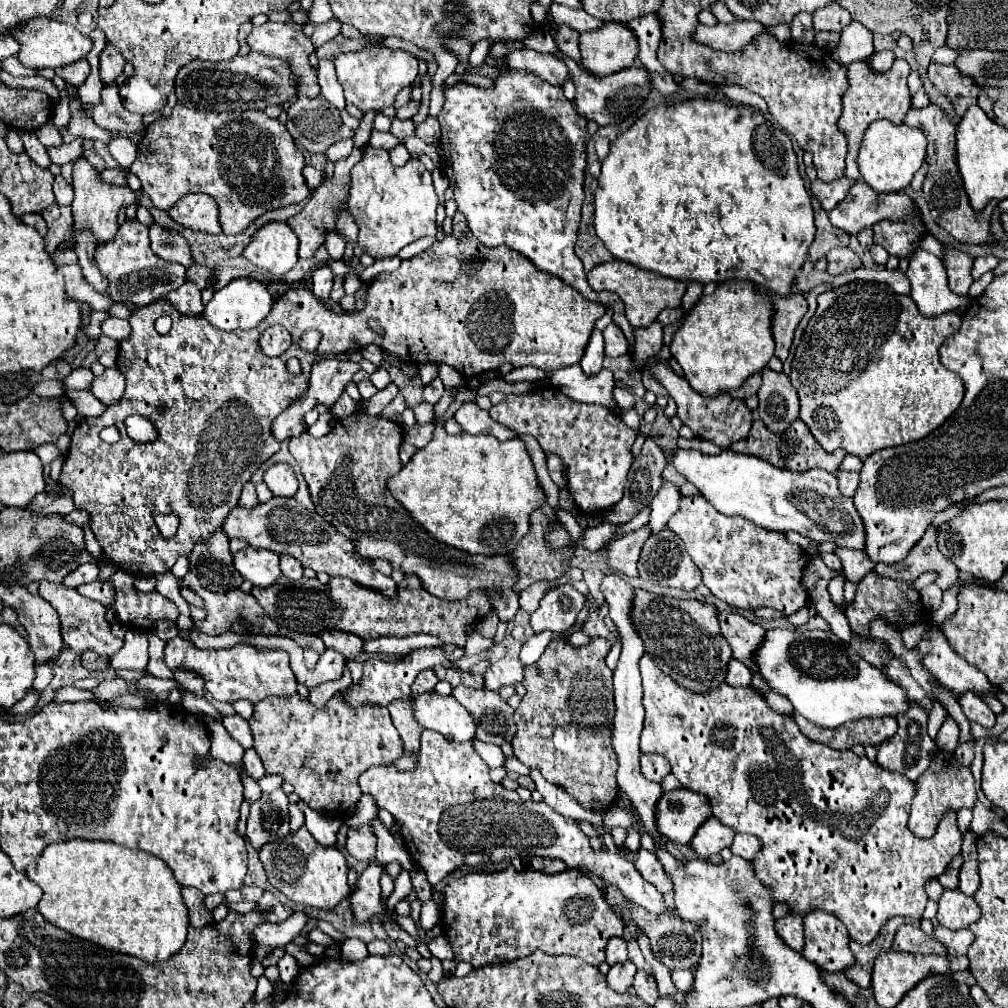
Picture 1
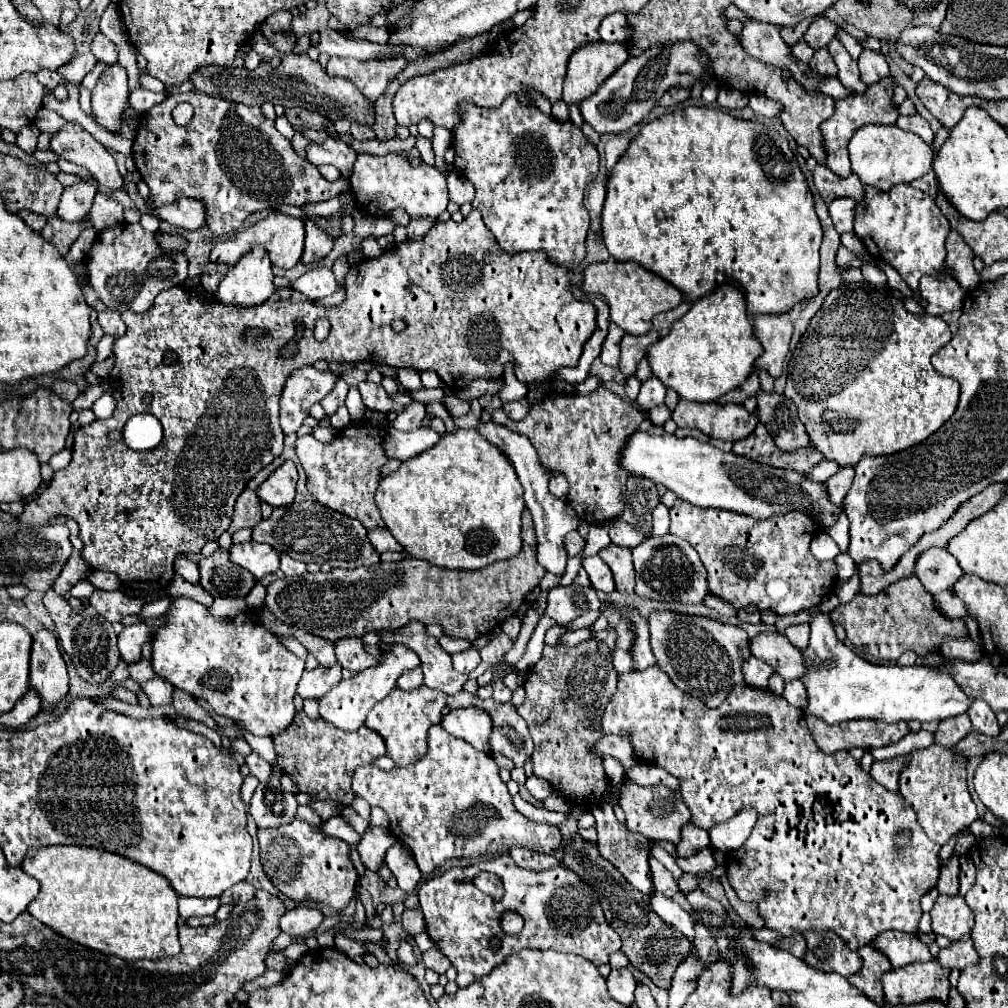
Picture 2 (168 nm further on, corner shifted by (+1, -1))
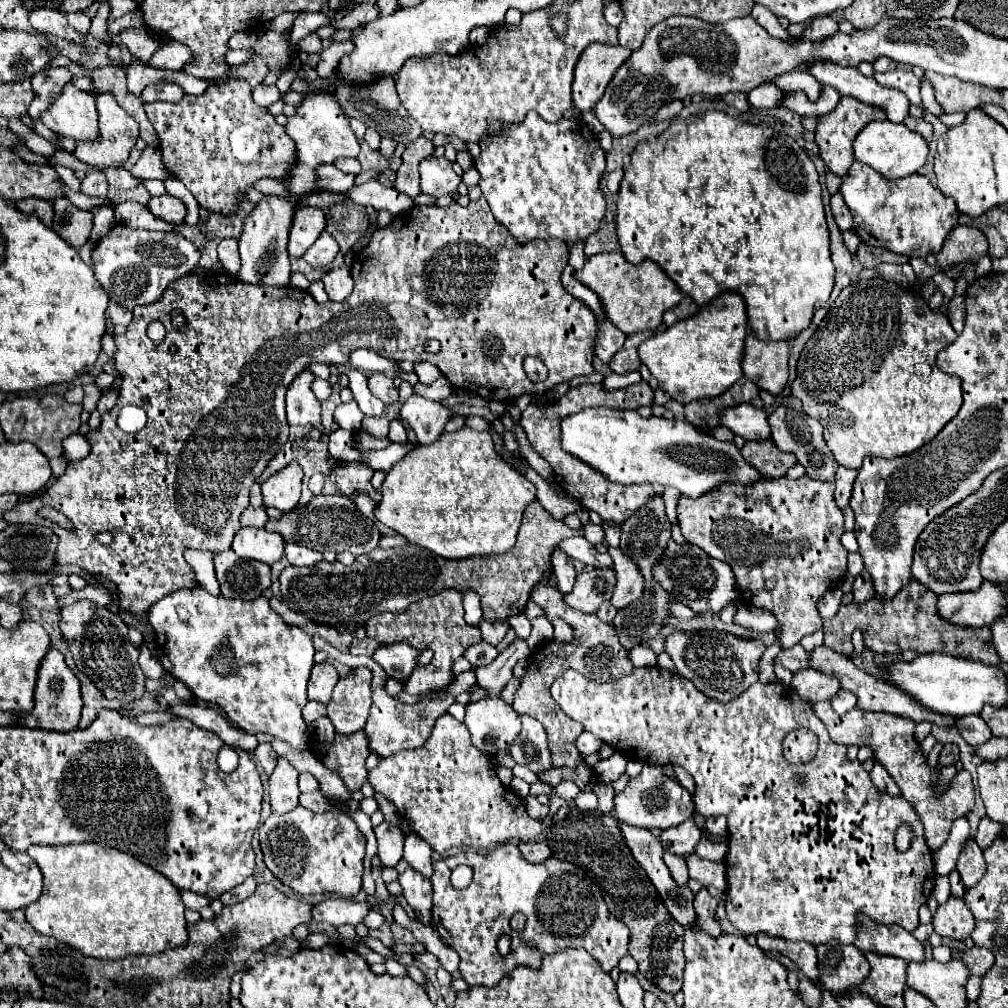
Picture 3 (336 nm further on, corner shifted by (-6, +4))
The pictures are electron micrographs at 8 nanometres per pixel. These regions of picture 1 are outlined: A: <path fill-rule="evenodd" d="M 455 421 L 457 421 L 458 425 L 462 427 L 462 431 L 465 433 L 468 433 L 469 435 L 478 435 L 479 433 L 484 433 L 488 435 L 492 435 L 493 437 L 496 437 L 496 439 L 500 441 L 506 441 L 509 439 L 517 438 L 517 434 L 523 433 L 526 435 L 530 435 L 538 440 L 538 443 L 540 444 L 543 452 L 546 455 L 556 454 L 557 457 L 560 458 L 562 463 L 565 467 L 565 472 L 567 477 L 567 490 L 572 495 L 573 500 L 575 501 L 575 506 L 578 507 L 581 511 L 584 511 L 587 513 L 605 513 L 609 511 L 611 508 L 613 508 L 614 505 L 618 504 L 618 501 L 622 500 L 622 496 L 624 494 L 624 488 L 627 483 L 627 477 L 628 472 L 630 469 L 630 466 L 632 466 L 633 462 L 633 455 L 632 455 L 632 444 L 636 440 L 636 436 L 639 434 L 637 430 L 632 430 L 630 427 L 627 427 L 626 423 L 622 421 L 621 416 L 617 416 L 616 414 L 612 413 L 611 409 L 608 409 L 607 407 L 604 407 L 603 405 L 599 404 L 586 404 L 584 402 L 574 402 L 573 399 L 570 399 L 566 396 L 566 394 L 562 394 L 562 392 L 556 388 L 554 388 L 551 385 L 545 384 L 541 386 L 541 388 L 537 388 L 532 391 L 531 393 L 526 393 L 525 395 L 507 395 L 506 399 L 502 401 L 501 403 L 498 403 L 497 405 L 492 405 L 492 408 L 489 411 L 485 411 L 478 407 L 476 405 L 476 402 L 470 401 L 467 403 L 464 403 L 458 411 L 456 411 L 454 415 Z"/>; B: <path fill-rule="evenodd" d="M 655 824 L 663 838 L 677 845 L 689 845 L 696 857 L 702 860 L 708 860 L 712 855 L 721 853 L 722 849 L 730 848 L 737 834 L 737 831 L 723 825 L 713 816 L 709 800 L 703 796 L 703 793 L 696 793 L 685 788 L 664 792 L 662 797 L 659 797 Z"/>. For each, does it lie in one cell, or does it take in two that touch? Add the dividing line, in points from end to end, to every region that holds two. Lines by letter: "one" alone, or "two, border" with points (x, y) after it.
A: two, border (489, 411), (488, 414), (499, 424), (513, 429), (517, 433)
B: two, border (713, 816), (710, 816), (695, 831), (689, 844)

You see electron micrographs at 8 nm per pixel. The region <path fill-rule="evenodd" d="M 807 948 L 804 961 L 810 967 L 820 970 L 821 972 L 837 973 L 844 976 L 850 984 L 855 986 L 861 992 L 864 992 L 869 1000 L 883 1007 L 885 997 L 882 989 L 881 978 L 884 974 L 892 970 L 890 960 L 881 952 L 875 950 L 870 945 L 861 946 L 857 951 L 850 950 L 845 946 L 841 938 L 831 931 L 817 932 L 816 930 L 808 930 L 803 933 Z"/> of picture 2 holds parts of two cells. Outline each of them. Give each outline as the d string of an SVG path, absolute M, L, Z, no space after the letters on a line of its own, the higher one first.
M808 930L803 933L807 948L804 961L821 972L837 973L846 979L861 970L864 961L858 952L845 946L831 931Z
M870 945L861 946L856 952L864 961L863 966L856 974L846 979L855 988L864 992L869 1000L883 1007L885 997L881 978L889 970L892 970L891 962L886 956L881 955L881 952L878 952L878 950L875 950Z

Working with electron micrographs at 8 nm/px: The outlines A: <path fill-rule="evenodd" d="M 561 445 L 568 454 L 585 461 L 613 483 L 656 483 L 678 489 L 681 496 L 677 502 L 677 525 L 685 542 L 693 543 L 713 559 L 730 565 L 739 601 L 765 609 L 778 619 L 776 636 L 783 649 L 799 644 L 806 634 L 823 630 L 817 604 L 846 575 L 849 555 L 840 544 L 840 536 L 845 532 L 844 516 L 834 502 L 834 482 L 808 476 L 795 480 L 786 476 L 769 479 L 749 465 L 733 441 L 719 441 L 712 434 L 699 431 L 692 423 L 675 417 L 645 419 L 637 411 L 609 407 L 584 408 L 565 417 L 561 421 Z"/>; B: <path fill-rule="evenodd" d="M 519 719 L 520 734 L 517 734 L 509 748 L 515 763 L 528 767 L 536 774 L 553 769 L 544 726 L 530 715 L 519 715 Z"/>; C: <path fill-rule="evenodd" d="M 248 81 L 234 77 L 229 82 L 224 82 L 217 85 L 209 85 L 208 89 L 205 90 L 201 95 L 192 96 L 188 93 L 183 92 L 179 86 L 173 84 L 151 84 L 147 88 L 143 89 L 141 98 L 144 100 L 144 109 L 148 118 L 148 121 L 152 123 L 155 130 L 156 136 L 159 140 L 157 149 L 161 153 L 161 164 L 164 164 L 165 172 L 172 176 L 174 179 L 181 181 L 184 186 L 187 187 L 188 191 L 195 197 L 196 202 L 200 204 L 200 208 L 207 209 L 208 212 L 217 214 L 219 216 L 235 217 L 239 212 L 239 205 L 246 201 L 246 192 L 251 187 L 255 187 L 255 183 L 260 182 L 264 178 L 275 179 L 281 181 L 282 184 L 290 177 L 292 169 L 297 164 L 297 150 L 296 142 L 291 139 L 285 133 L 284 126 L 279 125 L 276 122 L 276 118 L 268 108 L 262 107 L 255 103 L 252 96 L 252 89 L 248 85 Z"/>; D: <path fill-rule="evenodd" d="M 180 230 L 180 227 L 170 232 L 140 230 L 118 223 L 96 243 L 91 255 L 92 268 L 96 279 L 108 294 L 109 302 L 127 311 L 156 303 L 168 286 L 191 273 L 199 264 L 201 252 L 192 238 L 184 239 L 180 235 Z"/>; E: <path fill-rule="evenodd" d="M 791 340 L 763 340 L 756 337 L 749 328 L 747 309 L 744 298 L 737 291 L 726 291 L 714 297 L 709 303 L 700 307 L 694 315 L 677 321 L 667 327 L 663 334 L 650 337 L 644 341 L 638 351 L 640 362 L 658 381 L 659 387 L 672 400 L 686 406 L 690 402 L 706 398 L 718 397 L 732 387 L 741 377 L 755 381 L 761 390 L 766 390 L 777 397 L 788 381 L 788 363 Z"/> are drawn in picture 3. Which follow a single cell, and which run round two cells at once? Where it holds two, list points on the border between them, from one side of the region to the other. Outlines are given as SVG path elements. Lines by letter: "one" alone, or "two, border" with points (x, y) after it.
A: two, border (769, 479), (749, 487), (736, 483), (723, 483), (697, 498), (681, 496)
B: one
C: two, border (185, 93), (175, 102), (154, 101), (144, 104)
D: one
E: two, border (749, 328), (744, 339), (744, 353), (741, 361), (743, 376)

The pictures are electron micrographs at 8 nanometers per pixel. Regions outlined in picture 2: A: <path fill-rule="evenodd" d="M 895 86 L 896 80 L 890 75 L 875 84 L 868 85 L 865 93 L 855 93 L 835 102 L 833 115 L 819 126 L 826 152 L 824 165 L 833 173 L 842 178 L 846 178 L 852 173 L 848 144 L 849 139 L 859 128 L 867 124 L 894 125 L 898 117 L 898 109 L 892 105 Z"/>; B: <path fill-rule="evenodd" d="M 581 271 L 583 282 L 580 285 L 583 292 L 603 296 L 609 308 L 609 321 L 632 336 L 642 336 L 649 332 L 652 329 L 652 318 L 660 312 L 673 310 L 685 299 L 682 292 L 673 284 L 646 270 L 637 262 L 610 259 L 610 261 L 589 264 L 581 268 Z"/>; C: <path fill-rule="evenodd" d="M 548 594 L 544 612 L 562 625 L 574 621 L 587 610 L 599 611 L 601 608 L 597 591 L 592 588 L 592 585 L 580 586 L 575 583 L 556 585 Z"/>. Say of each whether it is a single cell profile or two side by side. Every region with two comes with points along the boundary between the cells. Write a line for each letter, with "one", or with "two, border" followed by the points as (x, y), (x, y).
A: one
B: one
C: one

